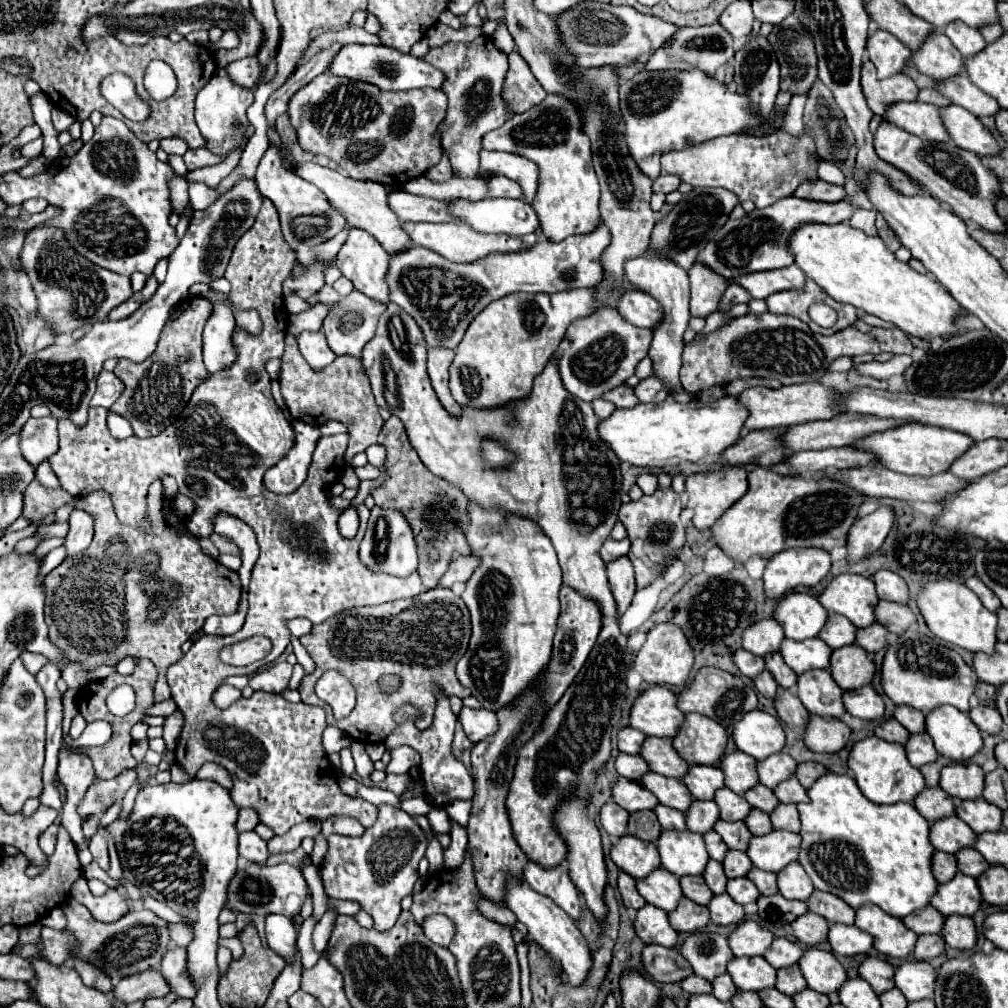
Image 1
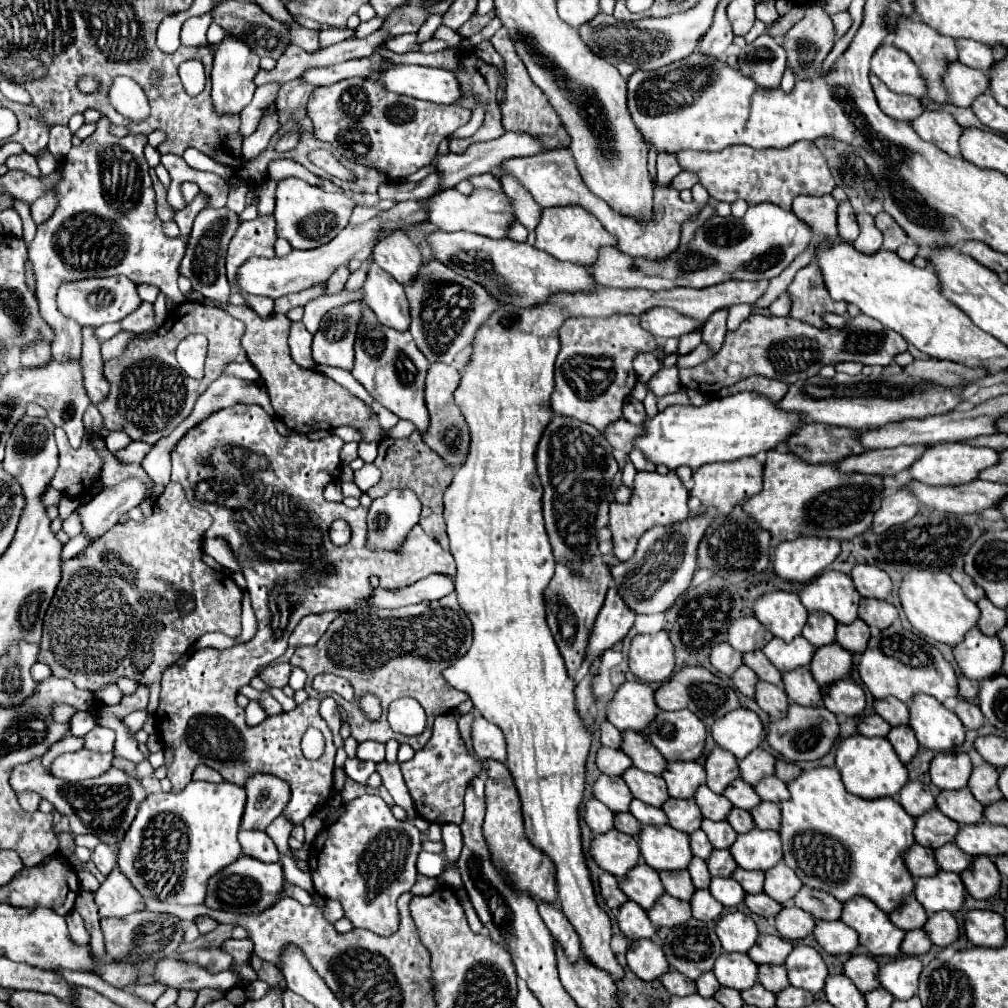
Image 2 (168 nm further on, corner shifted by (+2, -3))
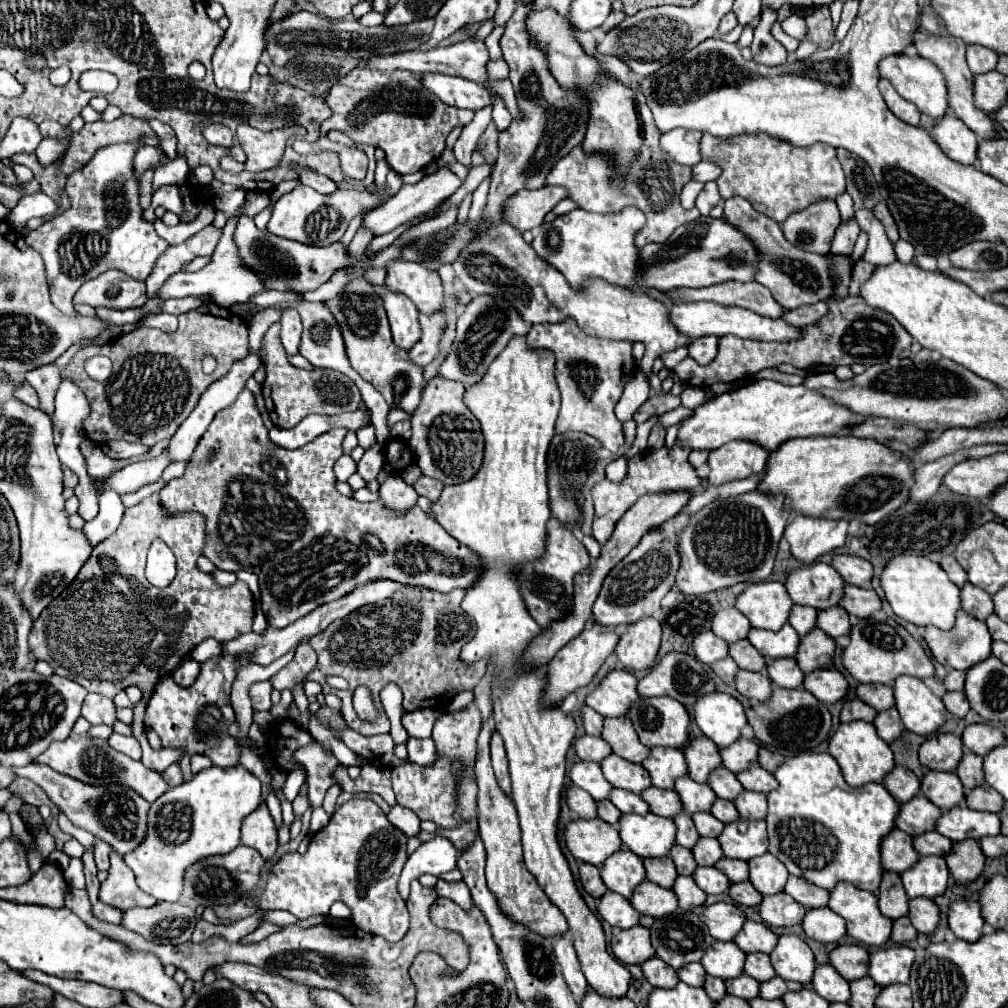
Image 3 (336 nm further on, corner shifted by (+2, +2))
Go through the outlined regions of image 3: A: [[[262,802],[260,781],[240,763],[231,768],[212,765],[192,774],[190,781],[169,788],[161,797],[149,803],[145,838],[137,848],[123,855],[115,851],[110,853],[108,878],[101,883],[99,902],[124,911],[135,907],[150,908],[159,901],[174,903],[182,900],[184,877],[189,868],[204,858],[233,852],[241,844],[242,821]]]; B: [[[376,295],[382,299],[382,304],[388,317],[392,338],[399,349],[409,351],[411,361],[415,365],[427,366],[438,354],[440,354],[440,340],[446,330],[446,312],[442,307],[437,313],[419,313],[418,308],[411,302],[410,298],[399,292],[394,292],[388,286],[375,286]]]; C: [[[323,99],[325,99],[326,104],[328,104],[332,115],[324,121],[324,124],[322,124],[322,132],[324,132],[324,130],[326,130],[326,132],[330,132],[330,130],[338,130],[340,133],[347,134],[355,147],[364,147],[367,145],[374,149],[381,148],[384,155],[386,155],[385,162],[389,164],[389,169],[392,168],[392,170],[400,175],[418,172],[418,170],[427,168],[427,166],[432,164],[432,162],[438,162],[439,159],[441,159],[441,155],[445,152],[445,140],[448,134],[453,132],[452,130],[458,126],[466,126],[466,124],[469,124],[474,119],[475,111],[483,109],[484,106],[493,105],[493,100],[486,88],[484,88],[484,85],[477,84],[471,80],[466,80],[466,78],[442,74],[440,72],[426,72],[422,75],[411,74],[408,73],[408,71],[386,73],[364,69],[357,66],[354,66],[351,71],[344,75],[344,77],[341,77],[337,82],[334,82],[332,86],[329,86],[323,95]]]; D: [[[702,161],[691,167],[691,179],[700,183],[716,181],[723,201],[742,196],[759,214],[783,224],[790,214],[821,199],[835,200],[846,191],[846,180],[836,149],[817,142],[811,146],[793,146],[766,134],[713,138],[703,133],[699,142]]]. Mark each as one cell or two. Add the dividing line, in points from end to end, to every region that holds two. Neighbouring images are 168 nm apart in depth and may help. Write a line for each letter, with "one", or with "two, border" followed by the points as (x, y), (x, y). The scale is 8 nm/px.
A: two, border (123, 855), (122, 859), (131, 869), (137, 885), (159, 900)
B: two, border (419, 313), (420, 336), (409, 350)
C: two, border (421, 75), (419, 77), (421, 84), (442, 101), (449, 105), (474, 111)
D: two, border (702, 160), (713, 161), (721, 169), (716, 180)

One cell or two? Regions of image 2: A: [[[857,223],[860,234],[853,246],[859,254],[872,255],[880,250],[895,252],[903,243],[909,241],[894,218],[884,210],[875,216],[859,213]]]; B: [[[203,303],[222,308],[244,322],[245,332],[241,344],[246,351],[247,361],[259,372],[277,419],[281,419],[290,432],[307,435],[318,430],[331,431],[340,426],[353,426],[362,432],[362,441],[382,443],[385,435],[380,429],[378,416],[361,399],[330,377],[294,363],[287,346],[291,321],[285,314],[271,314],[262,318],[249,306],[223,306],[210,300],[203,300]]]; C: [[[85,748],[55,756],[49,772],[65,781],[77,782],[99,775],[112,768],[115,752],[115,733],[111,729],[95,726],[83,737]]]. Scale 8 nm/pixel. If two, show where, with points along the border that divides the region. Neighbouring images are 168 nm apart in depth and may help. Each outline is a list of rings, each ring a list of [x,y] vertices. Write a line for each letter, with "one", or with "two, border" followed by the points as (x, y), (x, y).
A: two, border (874, 216), (875, 226), (882, 235), (883, 249)
B: one
C: two, border (85, 748), (99, 752), (112, 753)

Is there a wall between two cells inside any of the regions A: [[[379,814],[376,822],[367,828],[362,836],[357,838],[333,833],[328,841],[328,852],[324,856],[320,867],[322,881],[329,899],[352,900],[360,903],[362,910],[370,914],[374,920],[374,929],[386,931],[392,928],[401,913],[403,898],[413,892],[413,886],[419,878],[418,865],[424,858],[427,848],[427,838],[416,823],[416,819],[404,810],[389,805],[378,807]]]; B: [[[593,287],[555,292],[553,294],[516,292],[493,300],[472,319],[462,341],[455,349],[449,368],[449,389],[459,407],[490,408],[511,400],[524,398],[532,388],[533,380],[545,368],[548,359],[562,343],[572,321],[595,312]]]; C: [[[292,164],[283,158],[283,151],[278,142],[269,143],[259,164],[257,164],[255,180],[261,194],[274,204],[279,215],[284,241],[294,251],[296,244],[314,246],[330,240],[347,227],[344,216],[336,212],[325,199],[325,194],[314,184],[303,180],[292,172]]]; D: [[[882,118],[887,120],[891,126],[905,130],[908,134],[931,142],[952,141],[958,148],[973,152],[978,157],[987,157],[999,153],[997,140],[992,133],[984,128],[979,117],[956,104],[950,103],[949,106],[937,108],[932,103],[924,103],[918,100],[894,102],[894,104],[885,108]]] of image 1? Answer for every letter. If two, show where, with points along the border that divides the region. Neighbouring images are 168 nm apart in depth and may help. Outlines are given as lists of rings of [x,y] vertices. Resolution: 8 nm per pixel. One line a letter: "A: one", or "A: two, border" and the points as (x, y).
A: one
B: one
C: one
D: two, border (938, 108), (940, 122), (949, 140)

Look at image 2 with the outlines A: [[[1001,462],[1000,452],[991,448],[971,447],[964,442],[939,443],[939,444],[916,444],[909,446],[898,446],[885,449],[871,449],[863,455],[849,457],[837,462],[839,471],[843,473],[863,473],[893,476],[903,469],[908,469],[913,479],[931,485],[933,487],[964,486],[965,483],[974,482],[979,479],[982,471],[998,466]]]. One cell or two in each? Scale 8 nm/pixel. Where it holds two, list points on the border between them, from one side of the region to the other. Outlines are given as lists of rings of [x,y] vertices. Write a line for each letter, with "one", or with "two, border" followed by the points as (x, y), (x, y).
A: two, border (930, 445), (919, 458), (909, 469)

